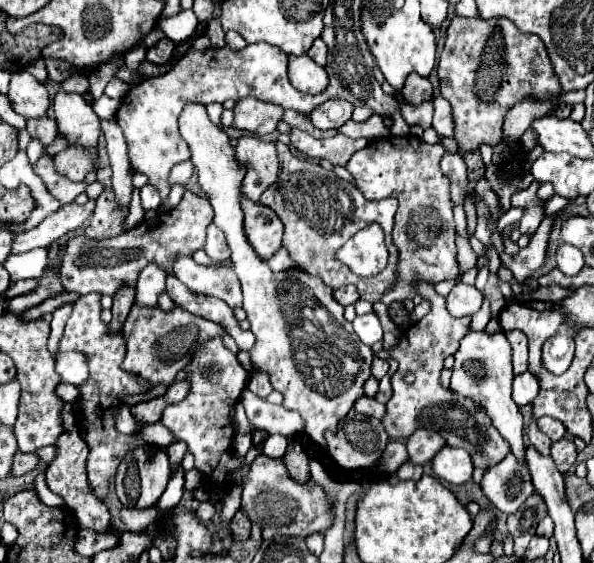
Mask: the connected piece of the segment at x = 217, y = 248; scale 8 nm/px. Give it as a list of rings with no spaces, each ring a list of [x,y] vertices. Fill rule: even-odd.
[[[213,223],[207,229],[205,253],[214,261],[227,261],[229,259],[229,247],[225,243],[225,237],[221,235],[221,229],[217,229]]]

